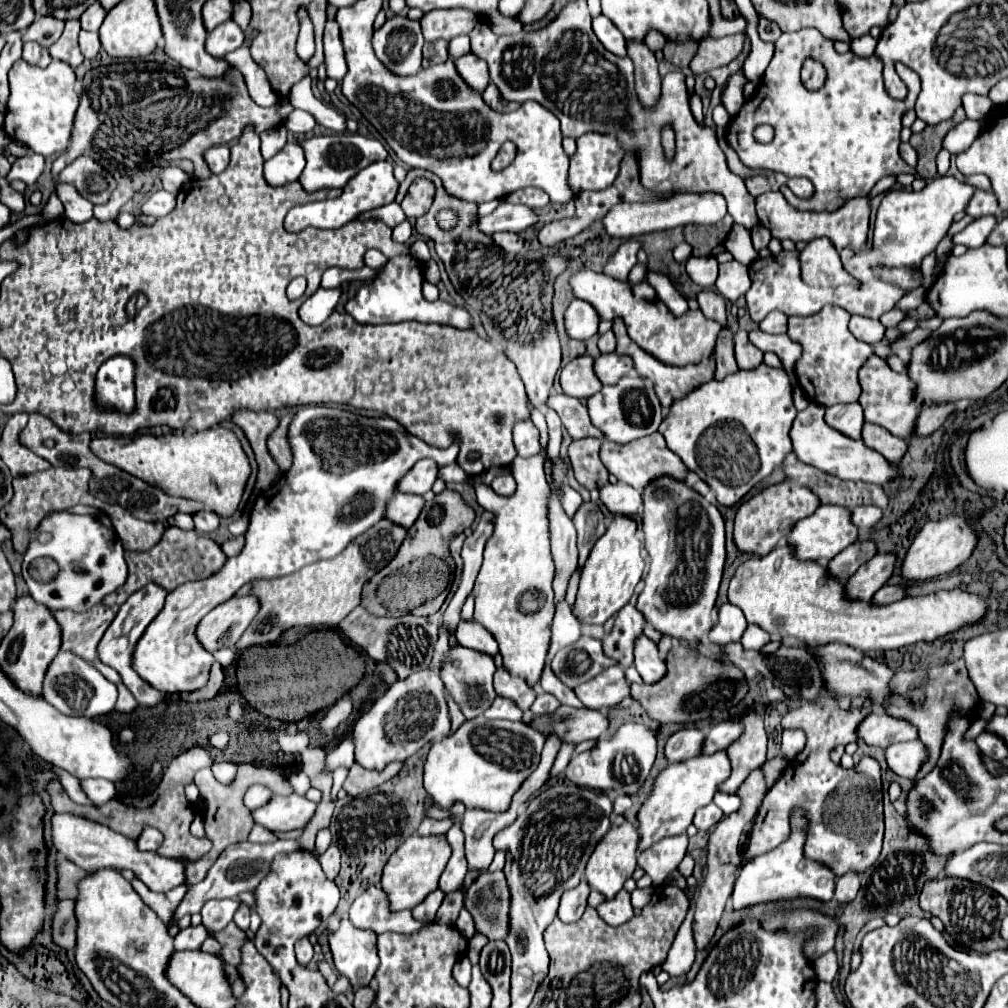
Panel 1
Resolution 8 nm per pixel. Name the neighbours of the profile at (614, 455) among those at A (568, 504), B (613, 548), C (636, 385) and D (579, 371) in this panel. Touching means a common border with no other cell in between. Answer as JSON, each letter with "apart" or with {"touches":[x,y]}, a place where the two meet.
{"A":"apart","B":"apart","C":{"touches":[630,440]},"D":"apart"}

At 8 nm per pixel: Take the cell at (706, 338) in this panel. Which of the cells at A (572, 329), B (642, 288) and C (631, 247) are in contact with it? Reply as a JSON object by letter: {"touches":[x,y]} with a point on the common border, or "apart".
{"A":{"touches":[590,305]},"B":{"touches":[640,296]},"C":{"touches":[614,277]}}

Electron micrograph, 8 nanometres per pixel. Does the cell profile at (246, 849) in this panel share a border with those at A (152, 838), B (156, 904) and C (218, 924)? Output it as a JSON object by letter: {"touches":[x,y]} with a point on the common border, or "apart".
{"A":"apart","B":{"touches":[179,903]},"C":{"touches":[219,898]}}

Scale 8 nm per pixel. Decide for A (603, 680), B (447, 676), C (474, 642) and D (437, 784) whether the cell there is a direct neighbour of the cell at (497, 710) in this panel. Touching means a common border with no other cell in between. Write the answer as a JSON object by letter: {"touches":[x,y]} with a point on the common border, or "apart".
{"A":"apart","B":{"touches":[490,705]},"C":"apart","D":{"touches":[488,718]}}

